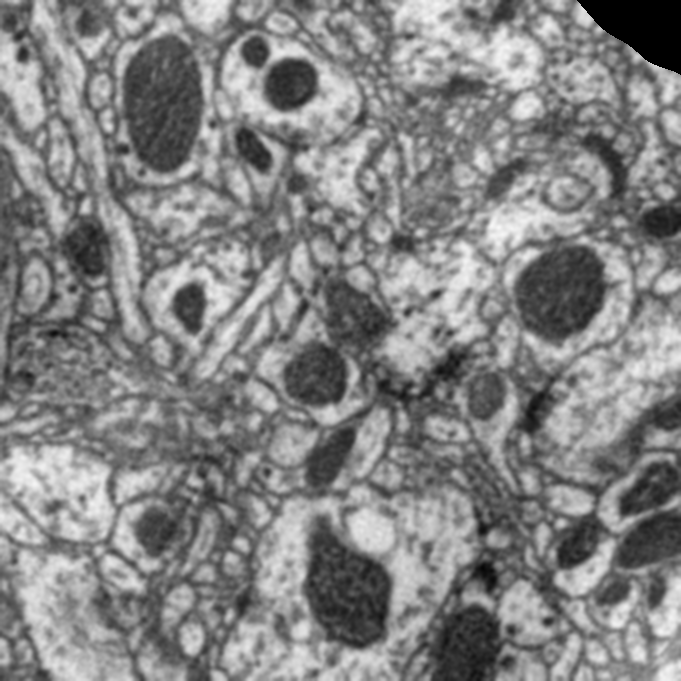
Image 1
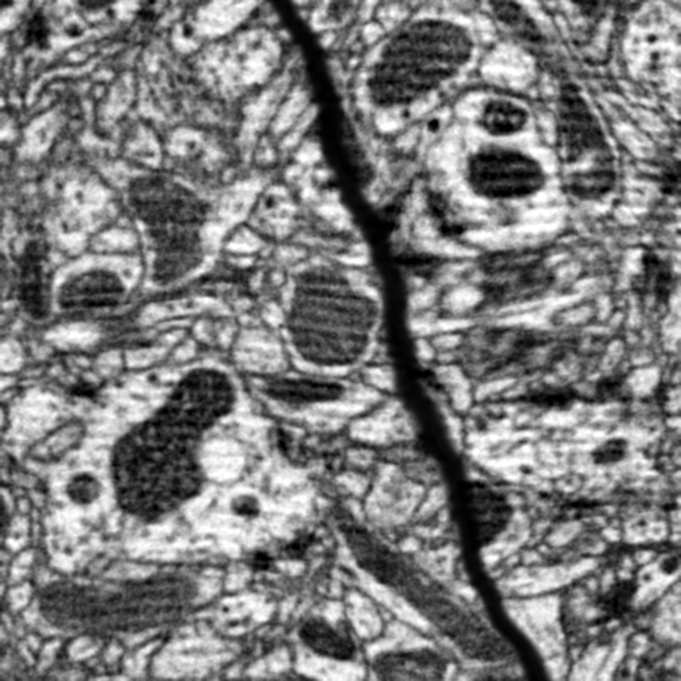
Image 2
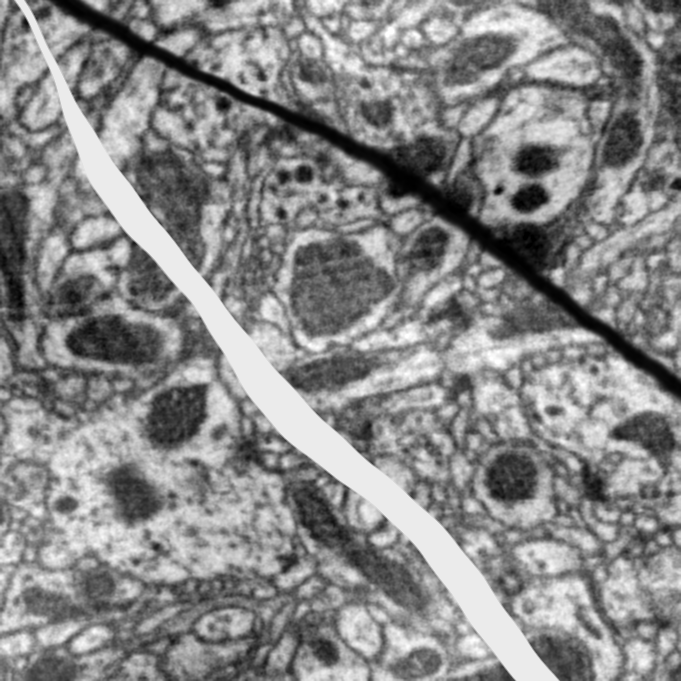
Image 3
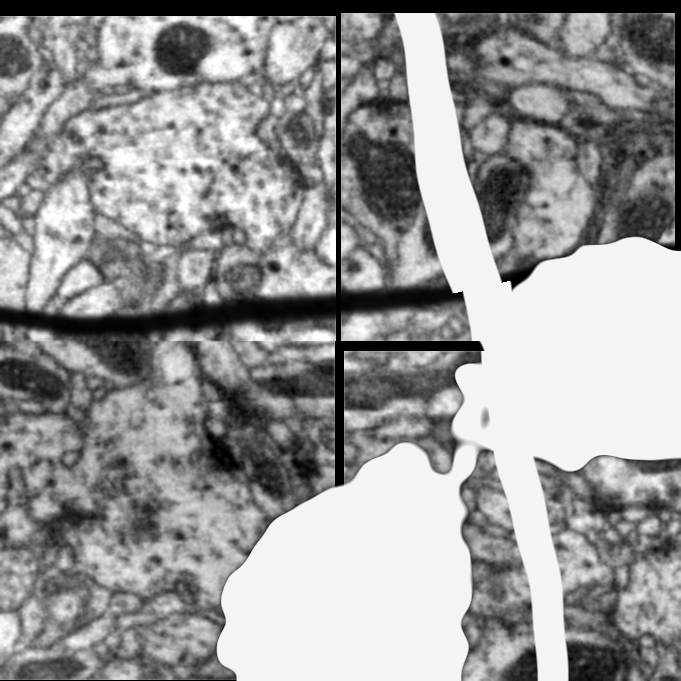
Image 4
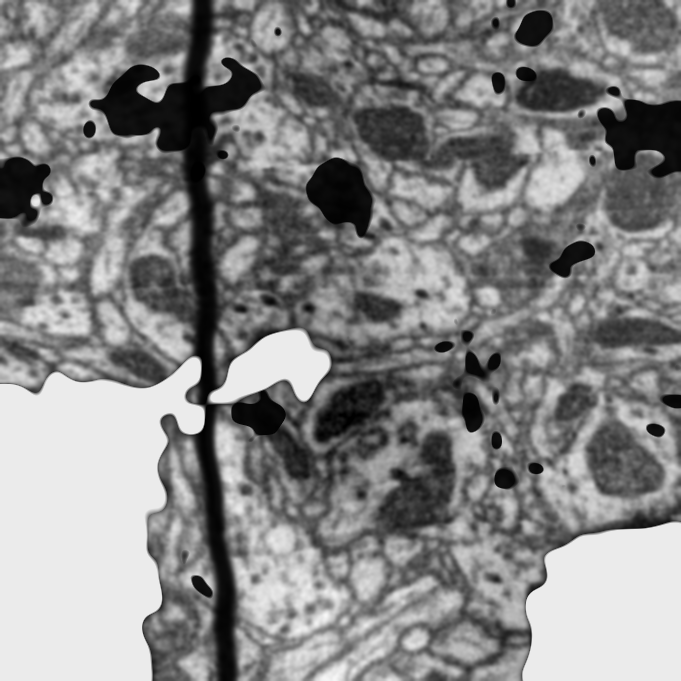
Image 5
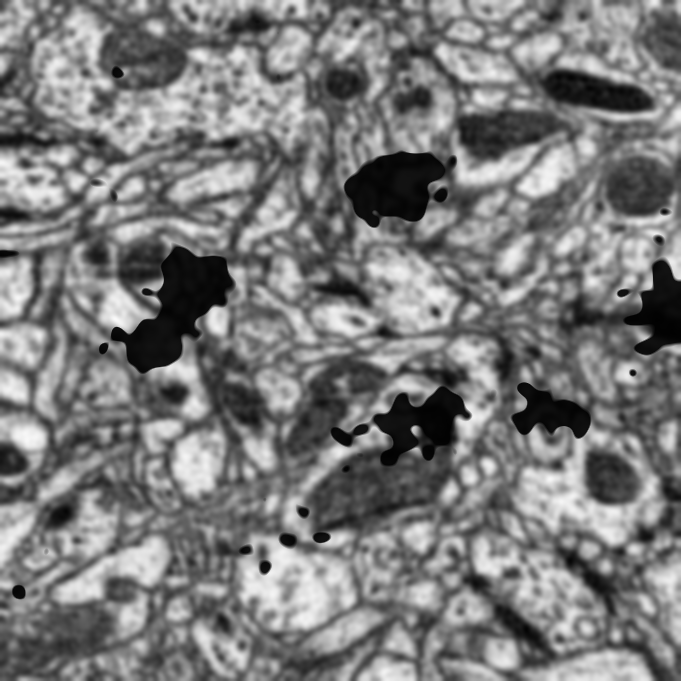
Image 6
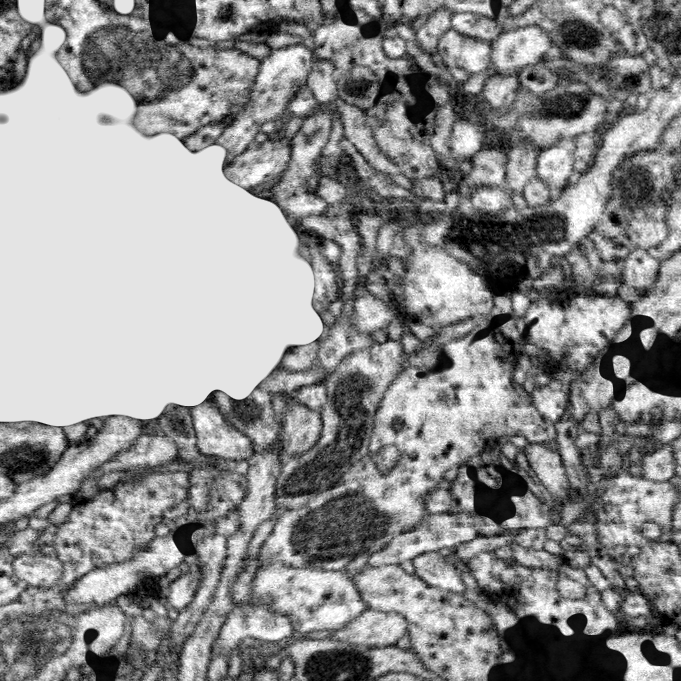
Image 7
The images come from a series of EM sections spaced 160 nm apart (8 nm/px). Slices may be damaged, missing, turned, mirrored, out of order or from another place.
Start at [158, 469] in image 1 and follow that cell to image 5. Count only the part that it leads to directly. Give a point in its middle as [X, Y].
[175, 208]

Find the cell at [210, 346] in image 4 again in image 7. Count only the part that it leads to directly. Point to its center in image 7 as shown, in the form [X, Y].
[302, 431]

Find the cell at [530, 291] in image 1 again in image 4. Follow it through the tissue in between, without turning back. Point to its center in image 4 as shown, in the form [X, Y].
[501, 509]

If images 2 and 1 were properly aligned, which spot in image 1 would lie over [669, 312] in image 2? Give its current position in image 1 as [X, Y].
[487, 72]

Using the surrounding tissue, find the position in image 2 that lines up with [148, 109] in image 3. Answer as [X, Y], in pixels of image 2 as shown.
[153, 122]

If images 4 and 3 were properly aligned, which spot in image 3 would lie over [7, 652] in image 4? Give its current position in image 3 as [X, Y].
[42, 641]

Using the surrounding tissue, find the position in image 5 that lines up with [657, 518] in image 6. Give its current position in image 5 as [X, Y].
[665, 507]

